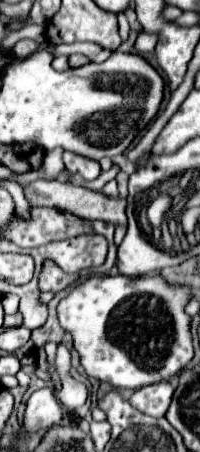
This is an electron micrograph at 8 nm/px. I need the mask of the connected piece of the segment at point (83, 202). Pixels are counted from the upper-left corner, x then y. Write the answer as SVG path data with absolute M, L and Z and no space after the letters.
M34 180L24 188L24 196L32 206L58 206L58 208L64 208L86 220L104 220L104 222L112 222L112 224L126 222L126 198L108 198L102 192L88 190L74 182L64 184L58 180Z

